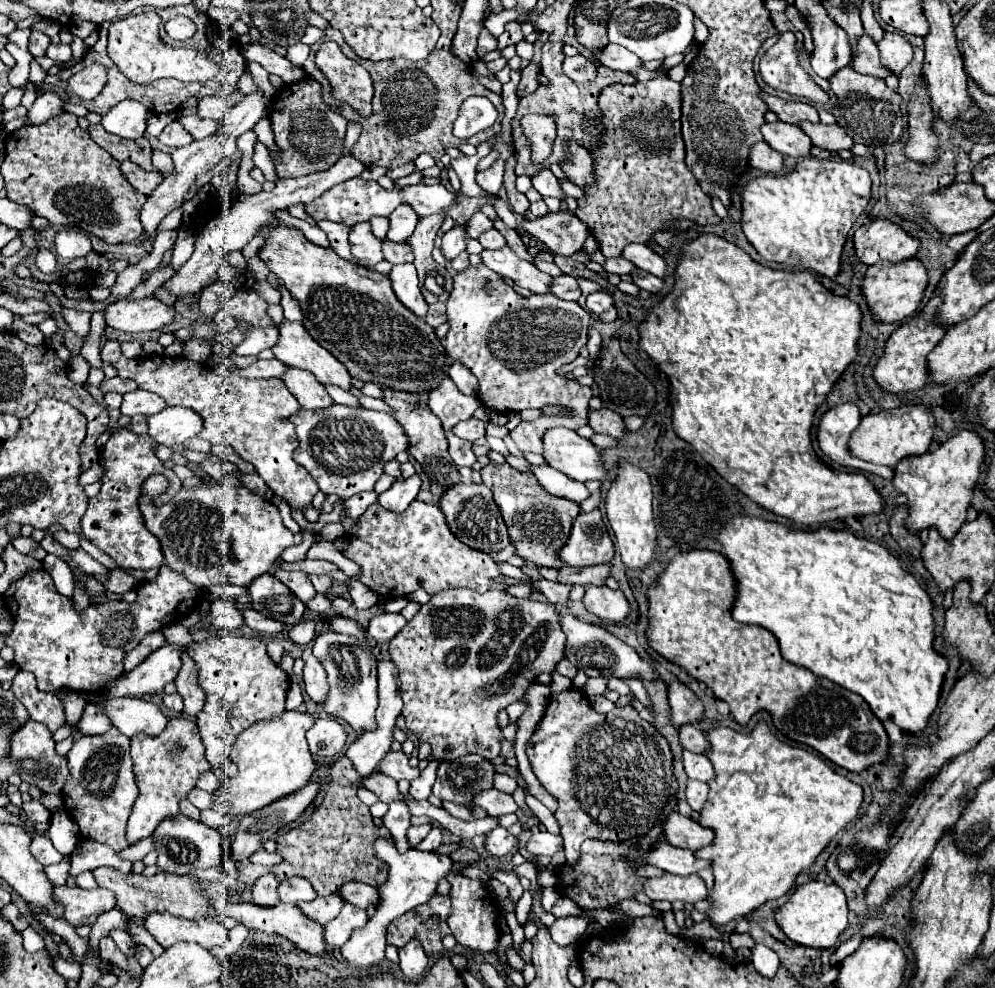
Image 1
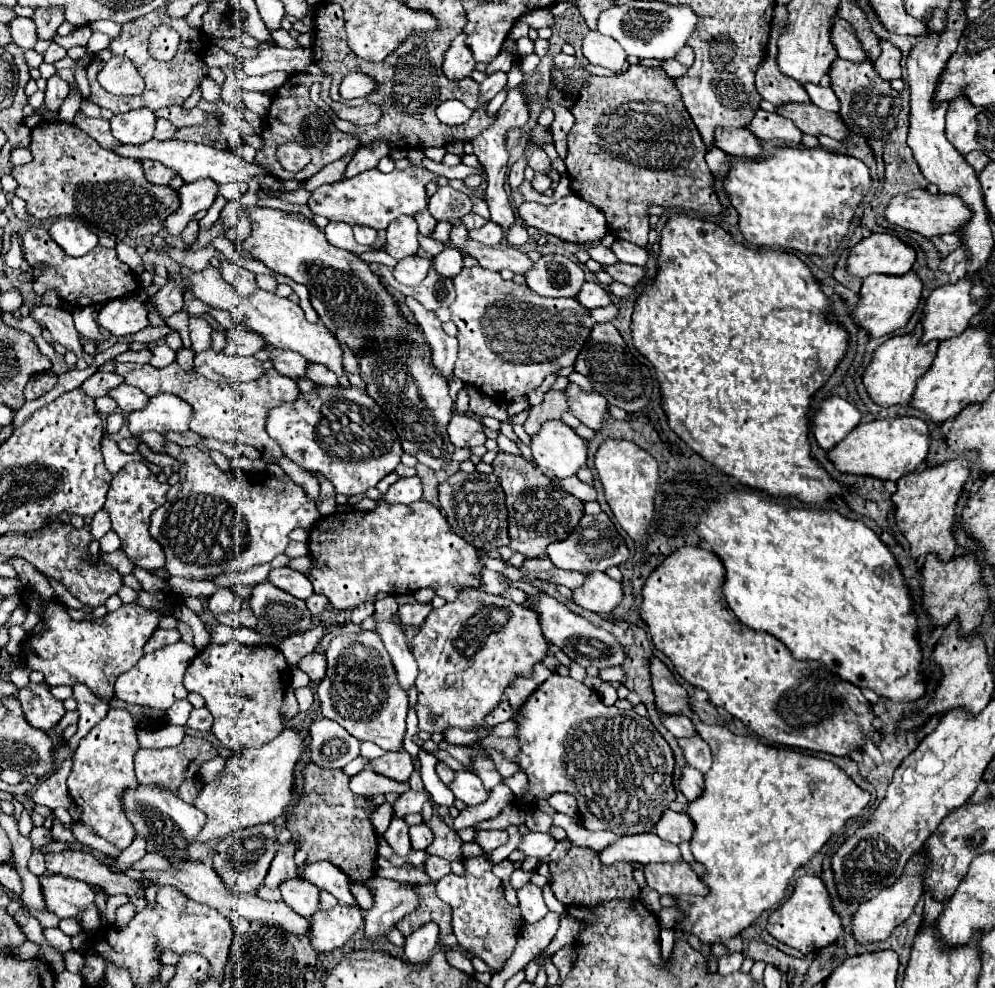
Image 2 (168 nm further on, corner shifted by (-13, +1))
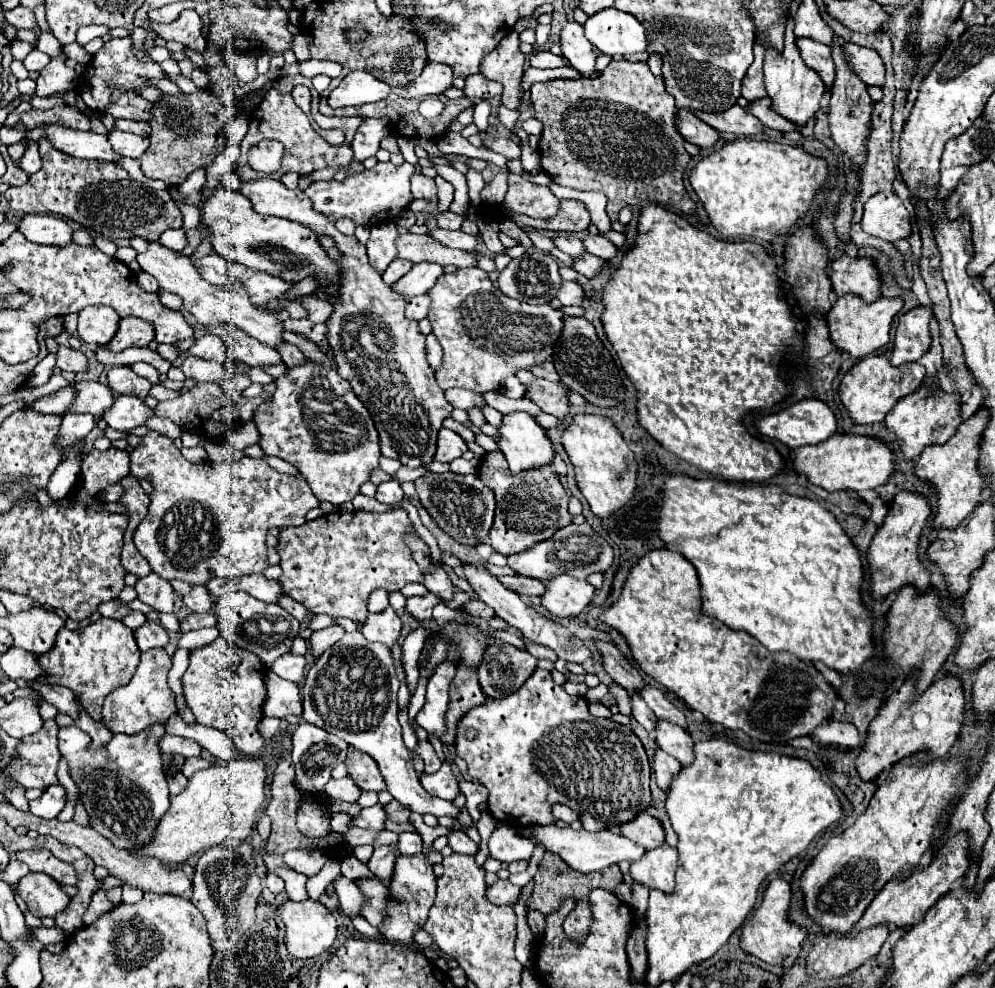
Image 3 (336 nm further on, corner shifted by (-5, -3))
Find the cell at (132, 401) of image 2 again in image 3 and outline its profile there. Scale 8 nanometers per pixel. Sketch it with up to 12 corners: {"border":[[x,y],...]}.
{"border":[[92,380],[76,382],[70,412],[102,416],[112,390]]}

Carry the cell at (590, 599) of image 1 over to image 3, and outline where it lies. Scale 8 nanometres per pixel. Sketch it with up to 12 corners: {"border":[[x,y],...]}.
{"border":[[562,574],[540,600],[550,614],[572,618],[588,608],[596,588]]}

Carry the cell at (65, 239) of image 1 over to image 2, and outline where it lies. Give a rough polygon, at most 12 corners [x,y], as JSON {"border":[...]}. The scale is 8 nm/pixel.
{"border":[[58,218],[50,236],[70,256],[98,246],[98,236],[72,218]]}

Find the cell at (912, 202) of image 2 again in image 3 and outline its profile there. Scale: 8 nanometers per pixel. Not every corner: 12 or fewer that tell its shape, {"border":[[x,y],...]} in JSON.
{"border":[[892,190],[864,204],[862,230],[910,238],[914,214]]}

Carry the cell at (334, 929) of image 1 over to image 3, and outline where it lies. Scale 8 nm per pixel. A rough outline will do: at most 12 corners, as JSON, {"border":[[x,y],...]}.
{"border":[[286,900],[286,948],[294,958],[328,952],[338,924],[314,900]]}

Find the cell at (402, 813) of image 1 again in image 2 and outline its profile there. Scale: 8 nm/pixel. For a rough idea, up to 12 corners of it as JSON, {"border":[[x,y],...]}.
{"border":[[394,816],[384,836],[398,856],[410,852],[408,824]]}

